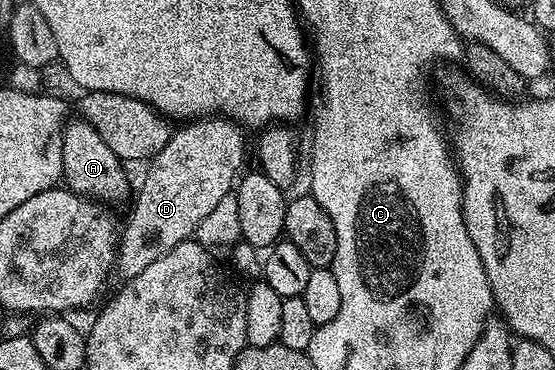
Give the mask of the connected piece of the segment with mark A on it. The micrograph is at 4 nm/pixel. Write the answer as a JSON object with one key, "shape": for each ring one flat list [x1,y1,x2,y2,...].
{"shape":[[75,118,63,130,63,145,61,146,61,162,63,163,62,183,79,196,86,196,92,201,104,206,119,204,130,197,133,184,127,181,124,161,109,150,105,138,97,134,97,130,86,118]]}

